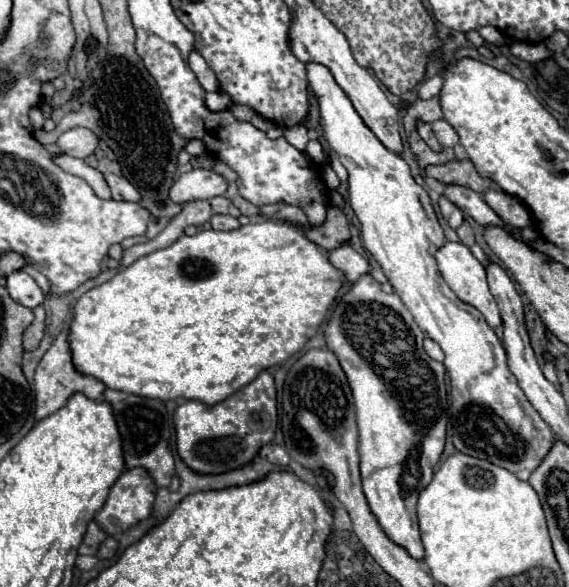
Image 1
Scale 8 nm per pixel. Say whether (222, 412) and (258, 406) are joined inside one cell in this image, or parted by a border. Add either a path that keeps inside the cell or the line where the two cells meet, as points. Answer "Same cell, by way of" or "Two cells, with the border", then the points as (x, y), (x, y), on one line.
Same cell, by way of (243, 418)

